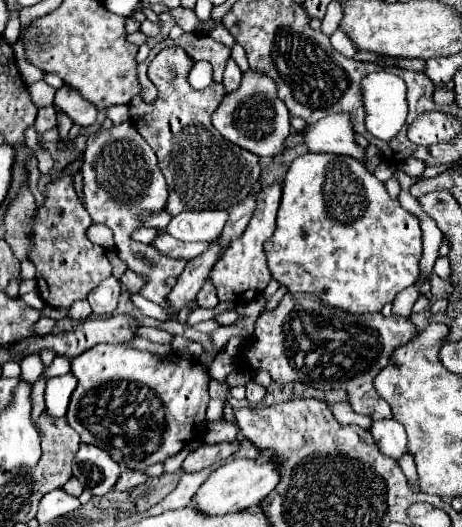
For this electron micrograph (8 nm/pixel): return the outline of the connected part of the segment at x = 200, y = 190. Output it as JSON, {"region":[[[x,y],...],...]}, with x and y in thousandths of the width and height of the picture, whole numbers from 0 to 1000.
{"region":[[[394,89],[351,93],[320,131],[320,146],[342,165],[333,199],[316,199],[307,188],[286,188],[277,195],[299,252],[333,283],[359,336],[368,366],[359,400],[372,412],[403,397],[498,397],[545,366],[563,336],[558,298],[489,268],[459,241],[455,222],[481,195],[485,161],[459,157],[437,173],[420,173],[407,161],[416,127],[420,112],[411,112]]]}

